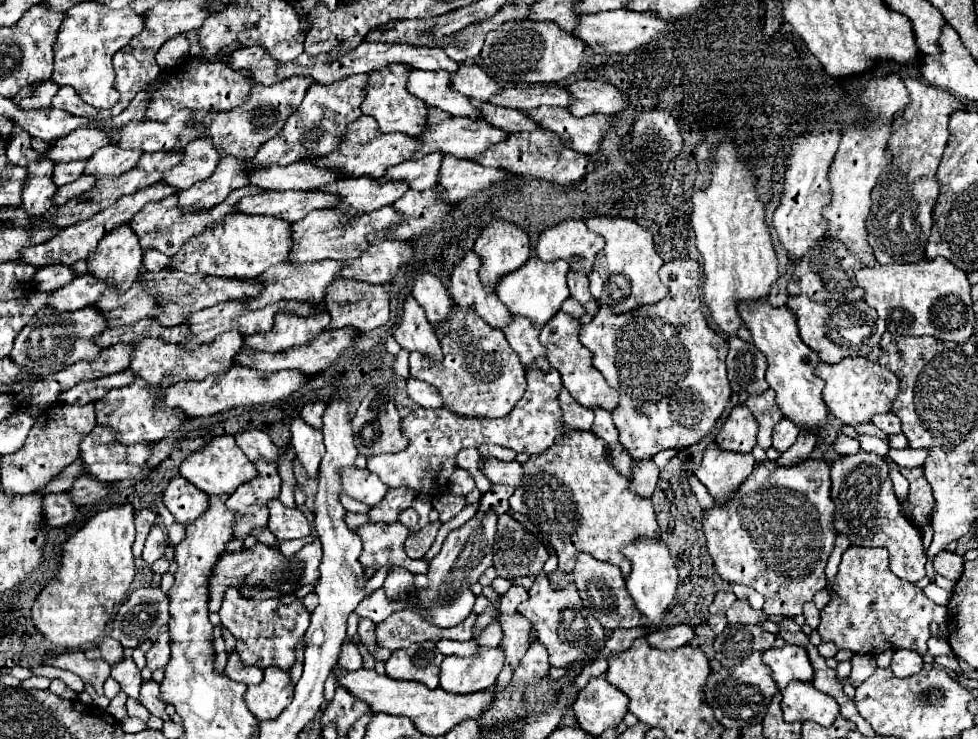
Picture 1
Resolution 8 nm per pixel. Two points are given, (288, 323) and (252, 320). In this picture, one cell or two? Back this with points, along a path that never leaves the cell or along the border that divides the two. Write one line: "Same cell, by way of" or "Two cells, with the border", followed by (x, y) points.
Two cells, with the border (244, 338), (255, 333), (271, 331), (275, 315), (280, 310), (294, 311), (294, 314), (307, 317), (313, 316), (316, 311)

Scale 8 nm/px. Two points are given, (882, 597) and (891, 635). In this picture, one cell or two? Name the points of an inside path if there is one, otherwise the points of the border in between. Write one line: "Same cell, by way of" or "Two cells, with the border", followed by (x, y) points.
Same cell, by way of (882, 616)

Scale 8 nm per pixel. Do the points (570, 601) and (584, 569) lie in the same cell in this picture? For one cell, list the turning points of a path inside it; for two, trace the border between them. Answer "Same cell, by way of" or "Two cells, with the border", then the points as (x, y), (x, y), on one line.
Two cells, with the border (549, 581), (555, 589), (562, 589), (566, 587), (566, 584), (574, 583), (574, 586), (577, 586), (578, 594), (581, 596), (585, 609), (593, 617)

